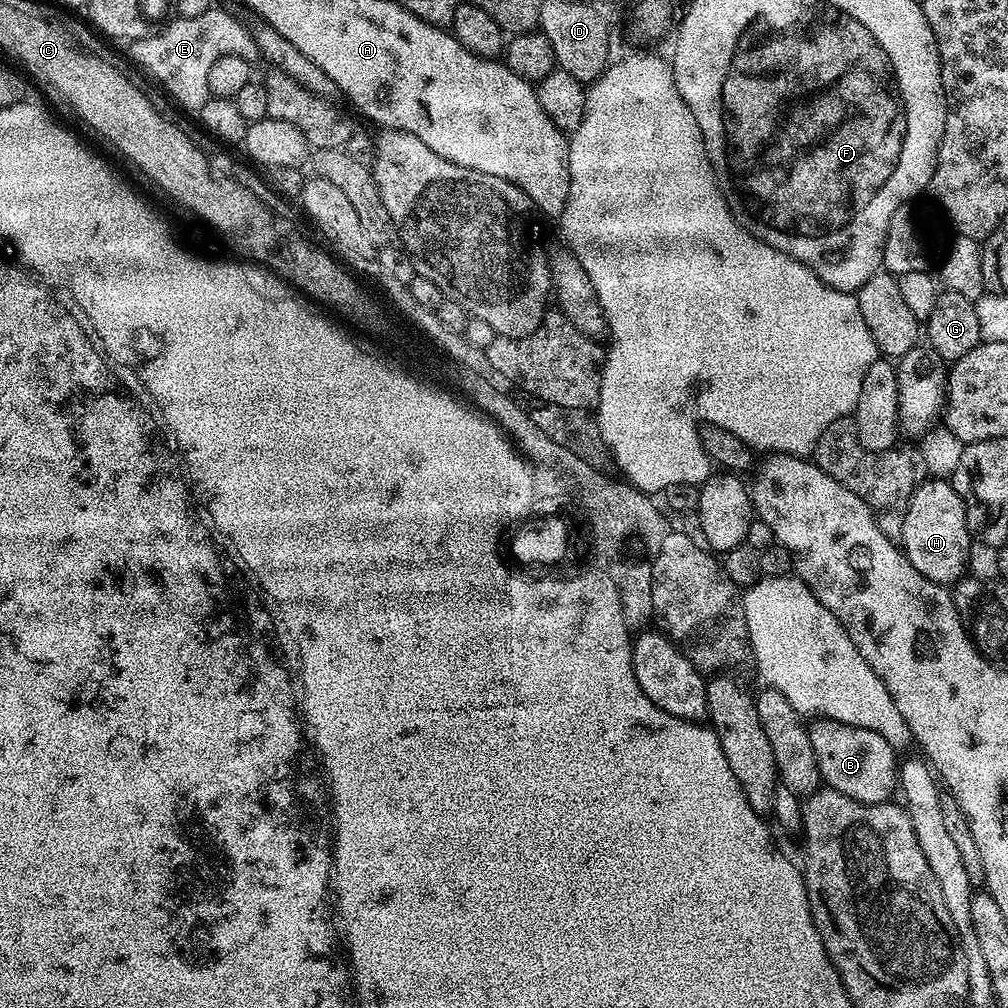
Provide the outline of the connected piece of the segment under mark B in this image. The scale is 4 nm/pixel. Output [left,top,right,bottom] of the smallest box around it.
[808,718,898,804]

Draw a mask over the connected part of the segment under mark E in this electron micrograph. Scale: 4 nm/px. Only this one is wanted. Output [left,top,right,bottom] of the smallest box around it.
[130,6,261,110]

